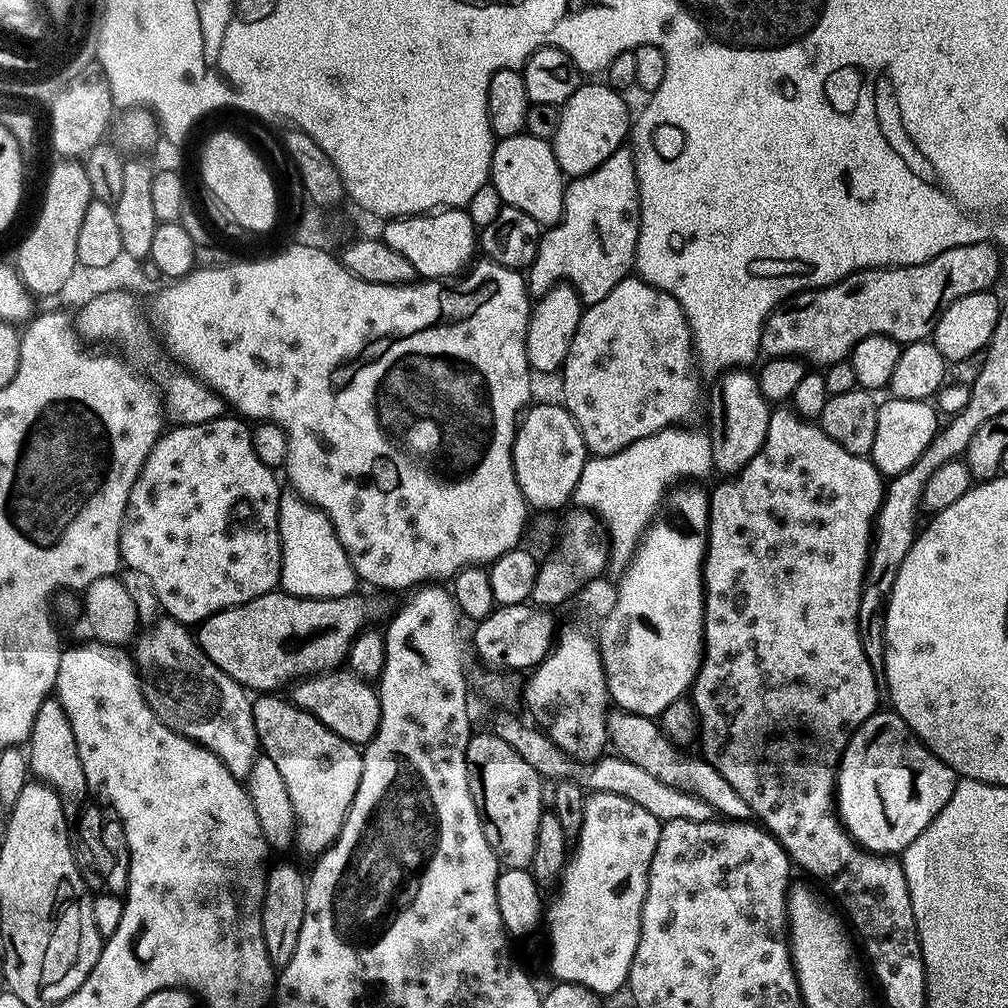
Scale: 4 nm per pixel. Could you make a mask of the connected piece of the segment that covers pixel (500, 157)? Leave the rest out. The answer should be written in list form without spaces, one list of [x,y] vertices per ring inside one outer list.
[[[527,134],[500,140],[492,149],[492,175],[490,182],[502,194],[504,203],[526,210],[541,226],[560,221],[564,212],[566,177],[554,158],[551,143]]]

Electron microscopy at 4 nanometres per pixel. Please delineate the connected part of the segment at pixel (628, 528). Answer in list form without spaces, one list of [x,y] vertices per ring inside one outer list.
[[[692,426],[663,428],[661,432],[650,434],[614,454],[592,456],[586,462],[582,478],[578,478],[574,500],[577,505],[595,513],[606,529],[610,537],[612,568],[627,568],[640,537],[649,524],[657,519],[659,512],[656,511],[663,500],[665,503],[666,493],[673,487],[672,480],[684,482],[713,471],[709,433],[688,427]]]

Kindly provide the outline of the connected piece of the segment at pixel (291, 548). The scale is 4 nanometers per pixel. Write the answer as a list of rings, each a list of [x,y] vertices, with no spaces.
[[[294,494],[283,495],[279,510],[280,583],[292,596],[342,597],[357,588],[358,577],[329,519],[319,508]]]

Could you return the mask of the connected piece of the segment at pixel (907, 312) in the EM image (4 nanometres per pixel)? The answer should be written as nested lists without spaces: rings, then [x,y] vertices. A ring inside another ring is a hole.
[[[989,242],[951,248],[914,266],[860,269],[825,288],[798,292],[774,309],[766,318],[760,335],[760,352],[768,358],[794,356],[812,366],[827,366],[849,359],[856,343],[867,336],[889,336],[901,346],[928,340],[950,302],[966,298],[966,294],[989,291],[1000,276],[1000,267],[1000,250]]]

